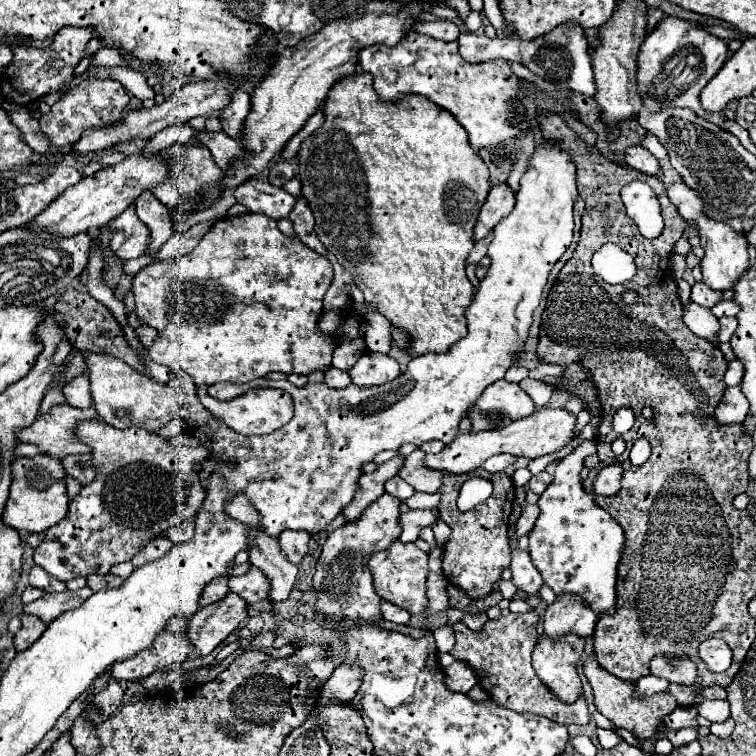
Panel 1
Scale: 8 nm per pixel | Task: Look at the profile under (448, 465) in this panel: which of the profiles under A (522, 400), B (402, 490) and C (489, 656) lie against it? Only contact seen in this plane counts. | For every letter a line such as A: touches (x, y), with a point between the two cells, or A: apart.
A: touches (524, 416)
B: apart
C: apart

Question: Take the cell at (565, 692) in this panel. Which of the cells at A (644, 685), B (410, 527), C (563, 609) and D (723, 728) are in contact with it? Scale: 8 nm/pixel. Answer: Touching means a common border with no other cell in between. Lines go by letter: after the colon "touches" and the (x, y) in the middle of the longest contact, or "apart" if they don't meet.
A: apart
B: apart
C: touches (562, 637)
D: apart

